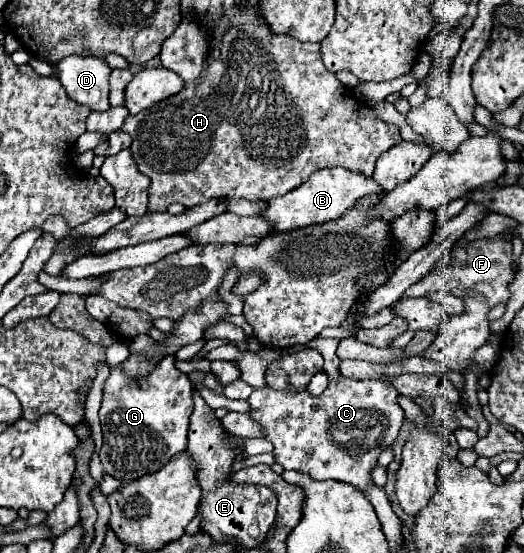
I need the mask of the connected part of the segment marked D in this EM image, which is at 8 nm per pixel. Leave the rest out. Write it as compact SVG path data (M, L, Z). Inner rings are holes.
M70 55L58 63L58 79L68 97L92 111L110 109L108 77L112 69L104 59Z

